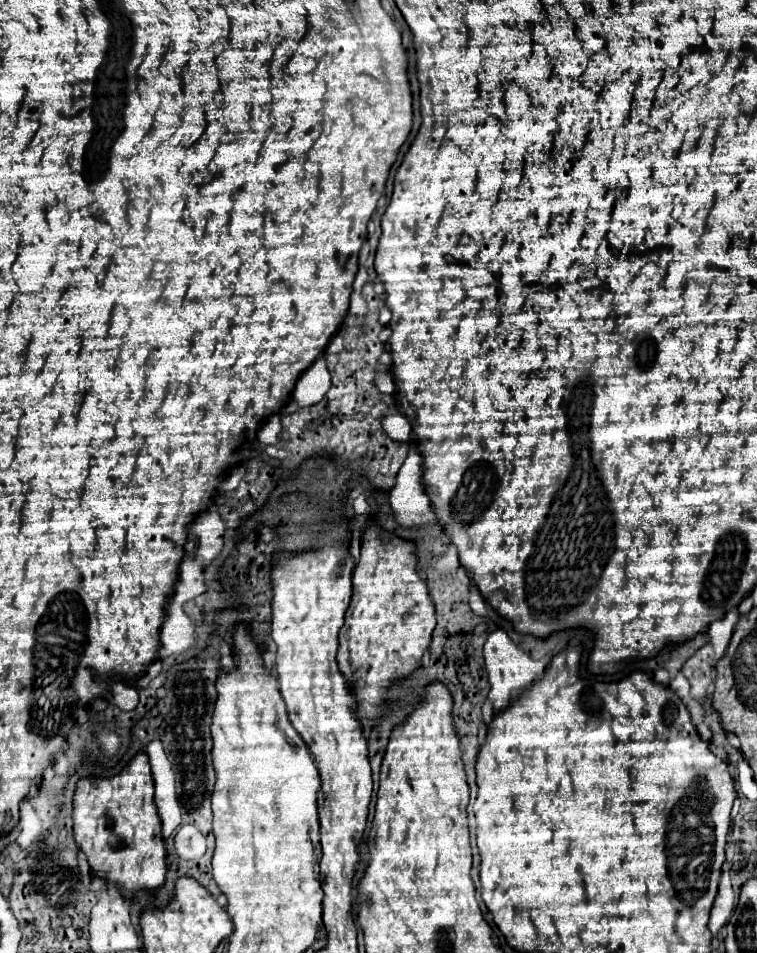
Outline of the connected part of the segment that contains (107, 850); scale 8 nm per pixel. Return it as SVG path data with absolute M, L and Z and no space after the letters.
M144 751L112 777L80 777L74 791L74 837L86 853L92 871L106 881L116 883L126 897L138 889L158 889L166 875L166 849L162 841L162 823L154 803L154 781Z

